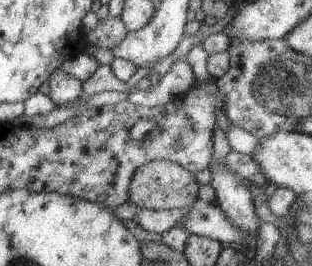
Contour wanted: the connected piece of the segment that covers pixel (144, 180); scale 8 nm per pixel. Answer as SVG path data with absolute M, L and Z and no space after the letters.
M153 160L135 170L130 183L128 201L138 208L153 211L191 207L198 199L199 188L193 172L169 160Z

